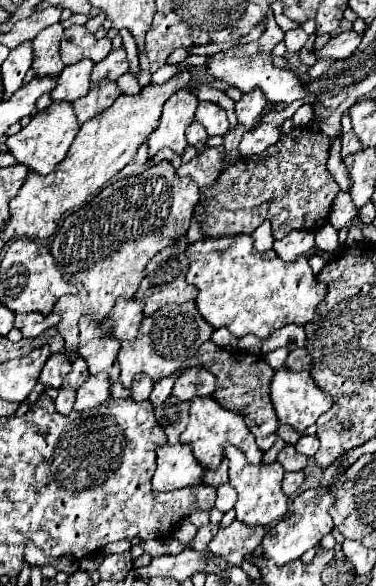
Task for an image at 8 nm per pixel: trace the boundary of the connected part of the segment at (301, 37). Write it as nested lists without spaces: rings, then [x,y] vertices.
[[[294,28],[294,30],[288,30],[286,36],[284,36],[284,42],[286,42],[286,48],[288,52],[298,52],[308,40],[308,34],[302,30],[302,28]]]

